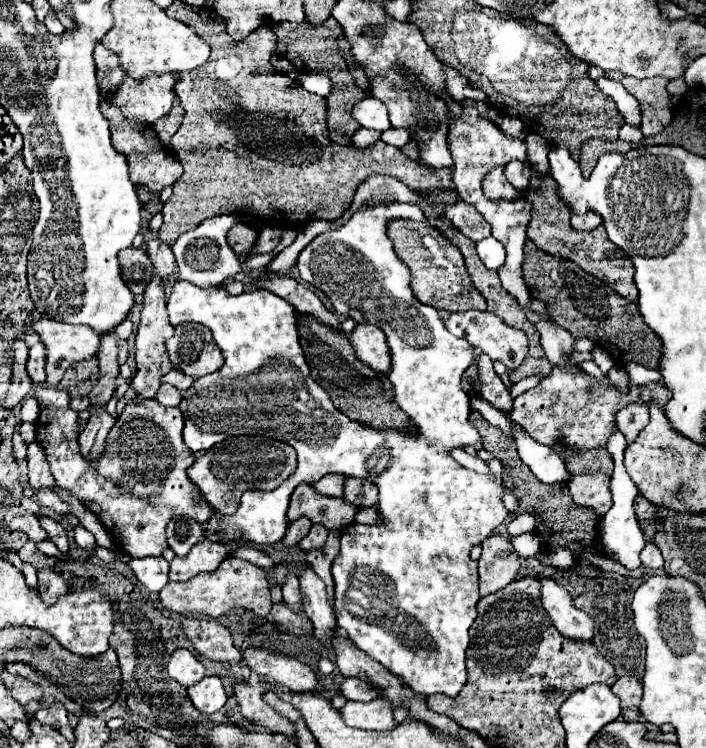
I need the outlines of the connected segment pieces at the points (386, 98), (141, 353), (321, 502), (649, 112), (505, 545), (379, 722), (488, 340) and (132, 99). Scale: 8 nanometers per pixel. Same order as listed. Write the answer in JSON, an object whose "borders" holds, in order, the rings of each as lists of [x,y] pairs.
{"borders":[[[[390,69],[384,77],[376,77],[370,81],[372,97],[380,99],[388,107],[390,123],[396,129],[406,129],[412,139],[418,143],[420,159],[418,163],[430,169],[442,169],[452,167],[452,157],[446,145],[446,129],[448,129],[448,111],[446,105],[436,99],[432,93],[422,91],[416,81],[410,81],[402,69]]],[[[154,273],[152,281],[148,283],[146,291],[144,291],[144,303],[142,303],[142,321],[138,327],[138,335],[136,335],[136,373],[132,377],[132,381],[128,383],[130,389],[144,399],[154,399],[160,387],[160,377],[164,373],[168,373],[172,369],[172,363],[168,361],[168,353],[166,353],[166,339],[172,337],[174,327],[168,321],[168,313],[166,313],[166,297],[164,297],[164,281]]],[[[298,485],[290,497],[288,507],[288,523],[296,521],[298,517],[308,517],[312,523],[324,525],[330,531],[342,531],[344,527],[354,523],[354,515],[358,509],[352,509],[346,501],[336,497],[320,497],[312,489],[312,485]]],[[[624,77],[622,85],[640,103],[640,113],[642,113],[640,131],[644,133],[644,137],[652,137],[660,133],[660,129],[664,129],[672,119],[672,109],[670,109],[672,95],[666,91],[668,79],[666,77],[654,77],[654,79]]],[[[488,537],[482,543],[482,557],[478,563],[480,597],[496,593],[506,587],[520,569],[520,557],[512,553],[512,543],[506,537]]],[[[372,699],[368,703],[348,701],[340,709],[340,715],[346,725],[356,727],[356,729],[388,731],[388,729],[396,727],[392,709],[388,709],[388,701],[380,701],[380,699]]],[[[472,309],[472,311],[464,311],[464,313],[452,313],[446,319],[444,325],[448,327],[448,331],[452,335],[466,339],[472,347],[476,347],[482,353],[486,353],[492,361],[502,361],[510,371],[516,369],[524,361],[524,357],[528,353],[528,337],[526,337],[526,333],[504,325],[500,321],[500,317],[496,317],[496,315],[488,313],[488,311],[476,311],[476,309]]],[[[166,73],[164,77],[148,77],[148,81],[142,81],[140,85],[136,85],[132,77],[124,77],[112,97],[112,103],[120,107],[128,121],[152,125],[170,111],[174,81],[174,73]]]]}

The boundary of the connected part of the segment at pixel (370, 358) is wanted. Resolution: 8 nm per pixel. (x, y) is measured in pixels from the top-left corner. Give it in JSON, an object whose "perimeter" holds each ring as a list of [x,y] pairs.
{"perimeter":[[[356,325],[350,333],[350,343],[354,345],[358,359],[376,371],[390,371],[390,351],[386,335],[376,325]]]}

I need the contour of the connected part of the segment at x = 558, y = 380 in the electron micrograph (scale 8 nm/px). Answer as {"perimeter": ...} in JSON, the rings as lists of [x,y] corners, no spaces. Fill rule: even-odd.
{"perimeter":[[[554,367],[552,373],[544,377],[538,387],[514,399],[516,409],[510,413],[510,419],[522,425],[526,433],[542,445],[564,445],[578,451],[606,447],[608,437],[616,429],[616,413],[622,407],[642,399],[646,405],[656,403],[664,411],[666,403],[672,399],[670,389],[666,389],[662,381],[650,381],[646,385],[636,385],[634,381],[628,381],[628,387],[628,393],[620,393],[610,381],[600,383],[580,369]]]}

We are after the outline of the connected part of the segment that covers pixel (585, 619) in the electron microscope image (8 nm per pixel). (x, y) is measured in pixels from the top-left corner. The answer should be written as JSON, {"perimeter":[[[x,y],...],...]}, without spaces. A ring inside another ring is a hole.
{"perimeter":[[[540,577],[542,603],[548,611],[554,627],[568,639],[588,643],[594,639],[594,621],[584,611],[576,609],[568,591],[556,585],[552,579]]]}

